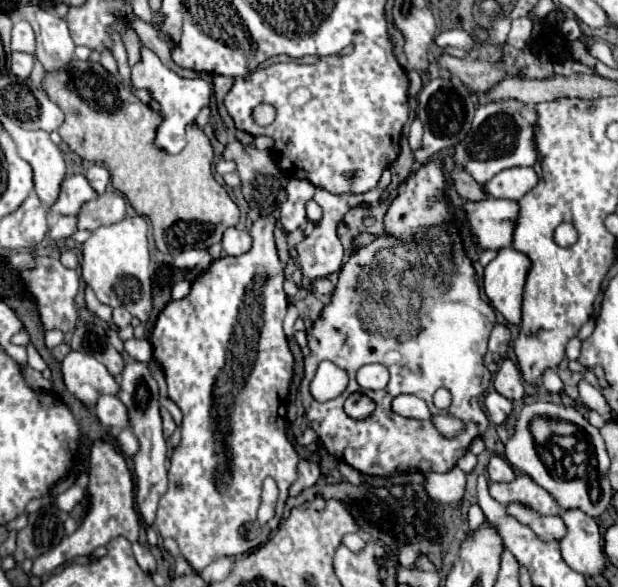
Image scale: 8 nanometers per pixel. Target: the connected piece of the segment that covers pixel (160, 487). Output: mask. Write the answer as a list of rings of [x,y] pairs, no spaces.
[[[130,361],[122,371],[118,399],[128,407],[130,429],[140,439],[140,451],[134,455],[134,475],[136,475],[136,505],[146,525],[156,521],[156,509],[160,497],[168,489],[168,471],[166,471],[166,439],[162,435],[160,403],[158,403],[158,385],[148,369],[148,365]]]

